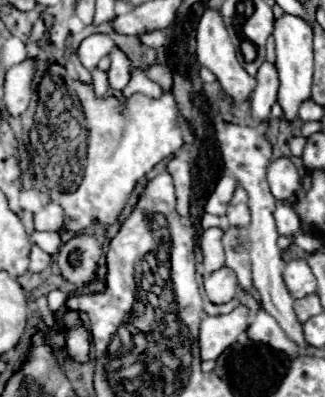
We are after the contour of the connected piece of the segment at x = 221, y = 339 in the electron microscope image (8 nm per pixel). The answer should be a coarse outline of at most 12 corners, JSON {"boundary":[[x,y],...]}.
{"boundary":[[248,308],[206,316],[200,358],[216,360],[248,328]]}

